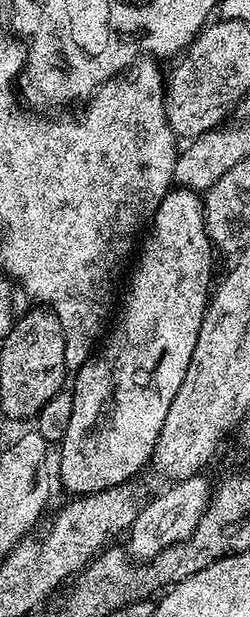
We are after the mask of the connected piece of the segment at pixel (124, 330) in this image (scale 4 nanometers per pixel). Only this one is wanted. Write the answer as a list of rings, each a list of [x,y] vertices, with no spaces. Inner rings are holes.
[[[173,187],[166,198],[162,198],[152,216],[151,228],[152,233],[143,237],[144,249],[140,257],[139,252],[135,257],[136,269],[128,280],[128,293],[124,296],[120,313],[118,308],[94,358],[86,361],[74,374],[74,411],[70,413],[70,426],[66,426],[66,434],[58,445],[58,451],[60,480],[65,490],[72,492],[68,494],[77,497],[129,483],[136,478],[132,476],[149,467],[170,404],[186,377],[194,346],[198,342],[198,330],[202,330],[204,311],[210,303],[214,245],[208,236],[208,227],[204,225],[201,197],[190,188]]]

